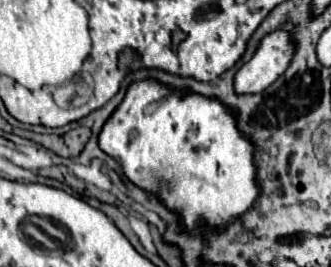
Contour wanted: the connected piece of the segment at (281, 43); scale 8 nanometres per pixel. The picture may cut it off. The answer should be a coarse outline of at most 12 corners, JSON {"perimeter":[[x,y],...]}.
{"perimeter":[[269,33],[235,73],[235,93],[265,91],[289,65],[295,43]]}

